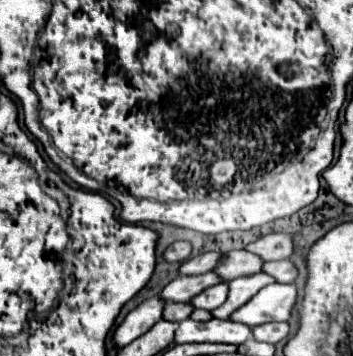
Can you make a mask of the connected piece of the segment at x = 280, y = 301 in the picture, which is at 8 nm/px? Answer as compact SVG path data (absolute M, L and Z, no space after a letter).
M272 283L260 289L260 293L256 293L256 297L248 301L248 305L242 305L240 309L236 309L236 313L232 313L230 319L250 327L256 327L268 321L288 321L296 303L298 303L296 285Z

